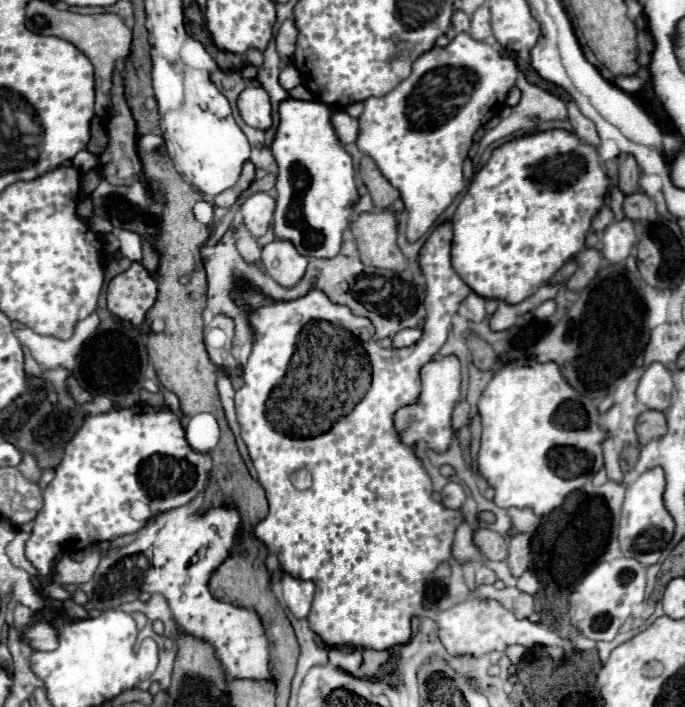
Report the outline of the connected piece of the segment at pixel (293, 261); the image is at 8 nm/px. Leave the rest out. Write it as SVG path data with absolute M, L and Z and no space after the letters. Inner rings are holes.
M272 240L262 248L262 264L268 274L282 286L294 286L308 264L308 258L302 256L290 240Z

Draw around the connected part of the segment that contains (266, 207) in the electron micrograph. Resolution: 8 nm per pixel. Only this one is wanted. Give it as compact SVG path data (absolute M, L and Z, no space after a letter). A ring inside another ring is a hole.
M256 192L240 206L240 212L248 230L254 236L262 236L266 234L274 218L274 198L266 192Z

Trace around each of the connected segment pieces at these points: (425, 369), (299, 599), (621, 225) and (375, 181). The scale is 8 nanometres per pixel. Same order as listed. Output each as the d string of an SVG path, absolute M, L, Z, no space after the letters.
M444 356L438 362L432 360L424 364L420 370L420 382L422 382L422 392L418 400L396 410L394 428L406 446L426 444L426 448L442 454L452 446L452 436L454 436L454 430L450 426L450 416L456 402L460 400L460 384L462 384L460 360L456 356Z
M288 574L282 576L282 596L286 600L286 606L290 608L290 612L304 620L310 614L312 608L312 598L314 598L314 582L306 582L306 580L298 580L292 578Z
M624 218L622 222L612 222L604 234L602 234L604 250L602 256L608 260L608 264L620 264L630 256L630 250L636 244L634 224Z
M370 156L362 158L360 174L362 174L362 182L366 184L366 188L372 196L372 202L374 202L376 210L388 208L400 196L398 190L382 176L382 172L378 170L378 166L374 164L374 160Z

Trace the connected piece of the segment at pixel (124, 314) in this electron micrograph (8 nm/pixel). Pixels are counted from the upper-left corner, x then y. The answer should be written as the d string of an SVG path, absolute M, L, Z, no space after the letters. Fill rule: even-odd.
M134 262L126 272L118 274L109 282L106 294L108 310L121 320L138 327L156 302L158 290L152 274L140 262Z

